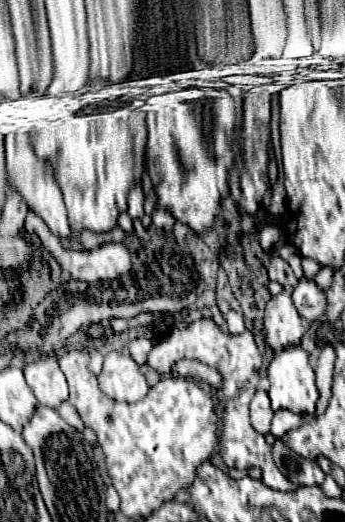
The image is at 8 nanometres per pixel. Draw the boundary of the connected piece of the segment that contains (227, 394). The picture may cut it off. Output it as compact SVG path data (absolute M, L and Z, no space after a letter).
M198 319L188 329L170 329L162 339L158 339L148 353L148 365L162 377L172 375L172 367L180 359L196 359L208 367L214 367L222 375L222 383L216 389L216 399L222 409L222 459L228 467L236 469L248 469L248 467L260 467L262 469L262 481L278 491L294 491L298 485L292 481L286 481L278 467L272 461L270 445L264 441L264 435L258 433L250 425L248 405L254 397L256 383L260 379L258 371L262 367L262 353L256 347L252 331L244 331L240 335L224 333L212 319Z

